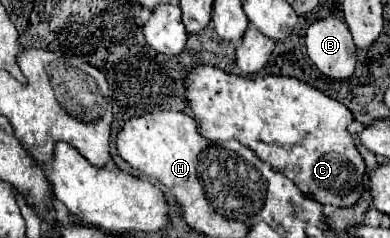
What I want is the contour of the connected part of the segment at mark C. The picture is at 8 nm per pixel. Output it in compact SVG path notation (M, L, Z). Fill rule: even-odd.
M207 64L193 66L183 82L185 98L191 116L199 122L201 136L241 142L319 204L351 206L361 198L367 186L367 168L347 132L353 114L345 104L297 78L245 78Z

